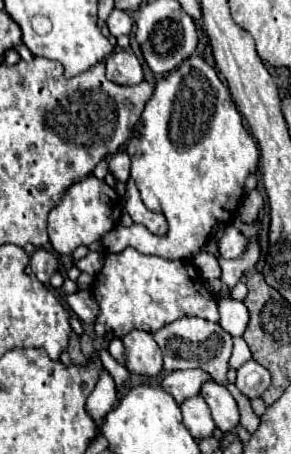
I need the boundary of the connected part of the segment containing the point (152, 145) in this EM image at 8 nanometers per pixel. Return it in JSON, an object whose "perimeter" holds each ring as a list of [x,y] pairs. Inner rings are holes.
{"perimeter":[[[197,54],[189,56],[175,70],[171,70],[171,74],[157,80],[155,92],[149,98],[147,110],[143,110],[125,152],[131,158],[131,178],[141,192],[143,204],[153,212],[165,214],[169,230],[165,236],[138,238],[134,225],[116,226],[102,239],[104,252],[119,253],[125,248],[135,248],[141,254],[155,254],[167,260],[189,260],[209,240],[211,228],[215,224],[231,222],[233,212],[237,210],[243,196],[245,180],[249,174],[257,172],[259,166],[259,146],[255,138],[245,130],[243,118],[231,98],[231,92],[219,80],[215,68]]]}

